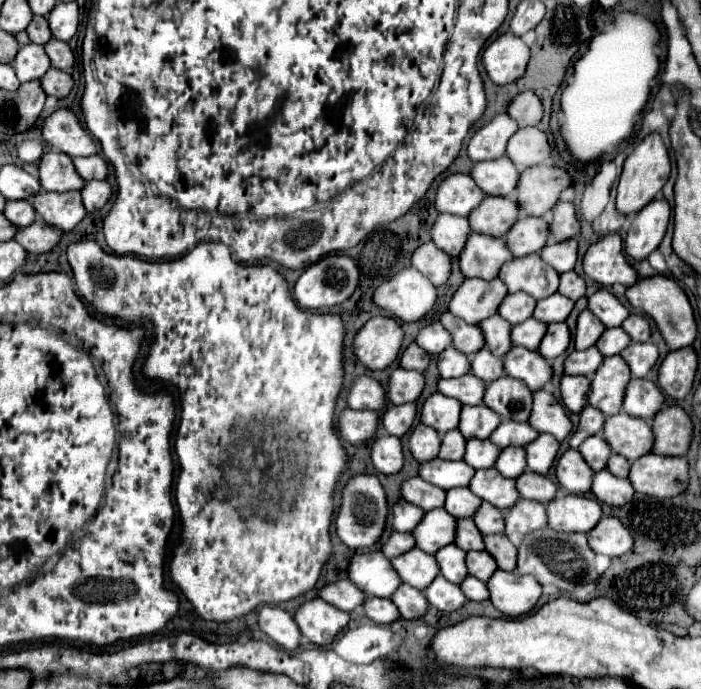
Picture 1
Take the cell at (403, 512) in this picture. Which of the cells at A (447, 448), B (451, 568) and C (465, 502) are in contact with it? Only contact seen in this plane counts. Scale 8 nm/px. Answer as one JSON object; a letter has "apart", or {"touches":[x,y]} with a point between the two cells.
{"A":"apart","B":"apart","C":"apart"}

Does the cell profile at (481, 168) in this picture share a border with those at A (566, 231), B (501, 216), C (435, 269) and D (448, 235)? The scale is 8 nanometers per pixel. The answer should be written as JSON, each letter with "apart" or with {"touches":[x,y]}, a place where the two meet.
{"A":"apart","B":{"touches":[498,195]},"C":"apart","D":"apart"}

